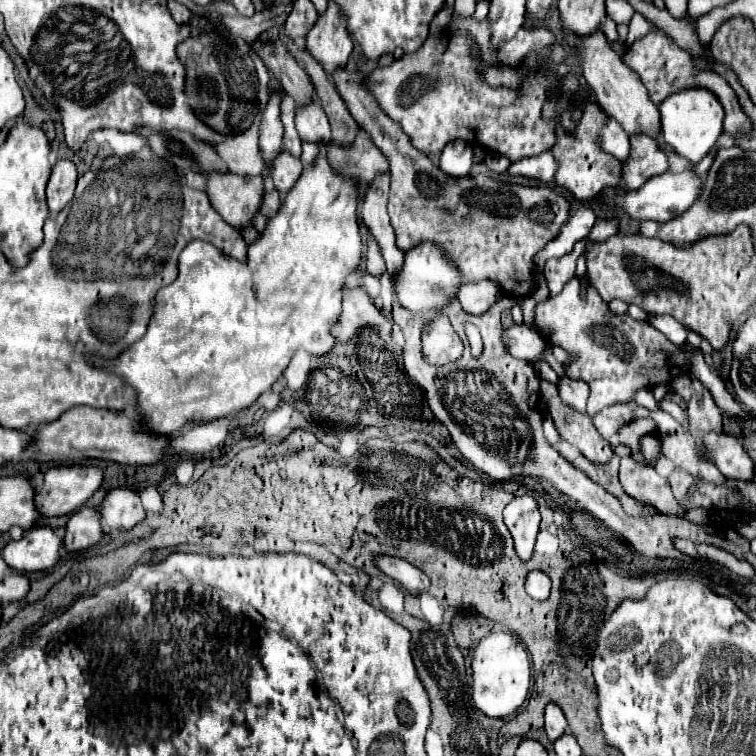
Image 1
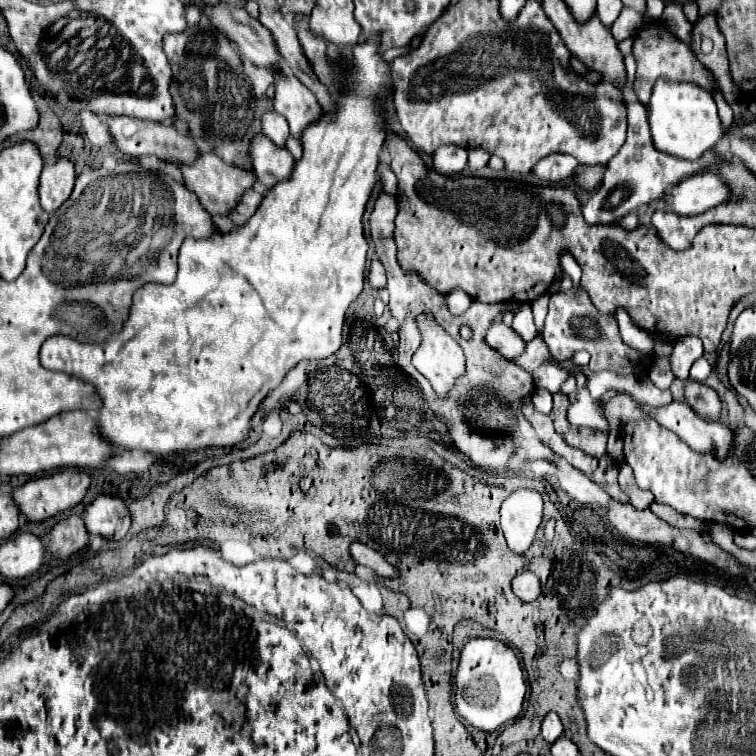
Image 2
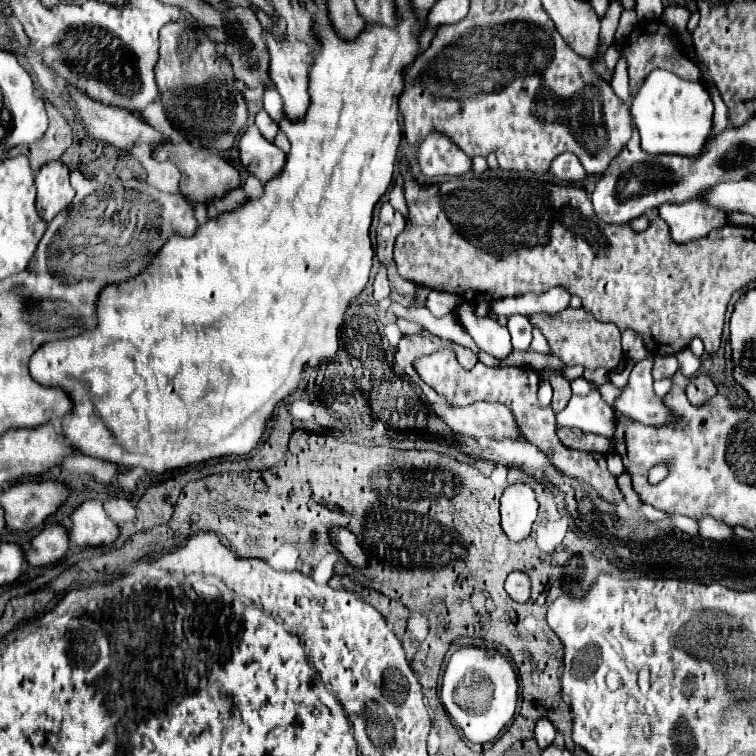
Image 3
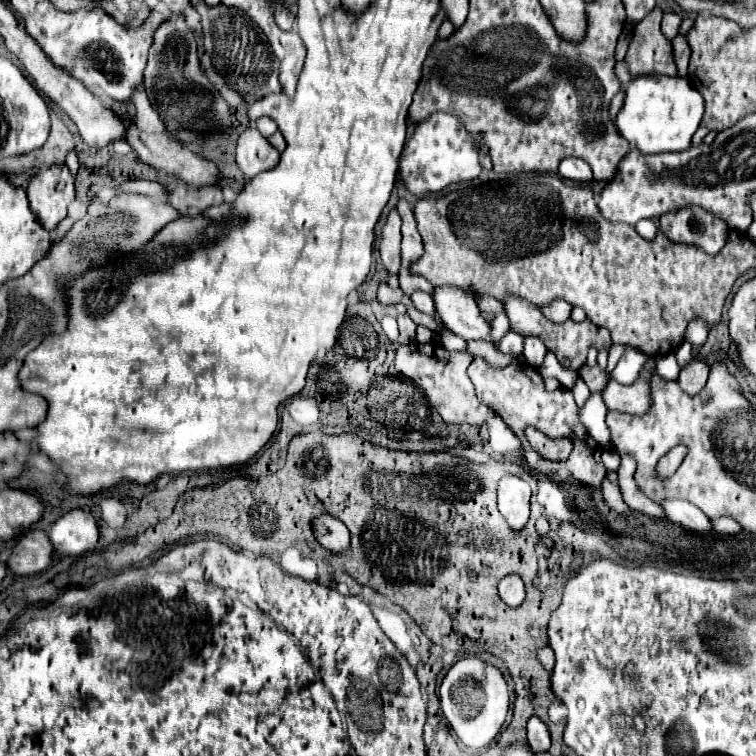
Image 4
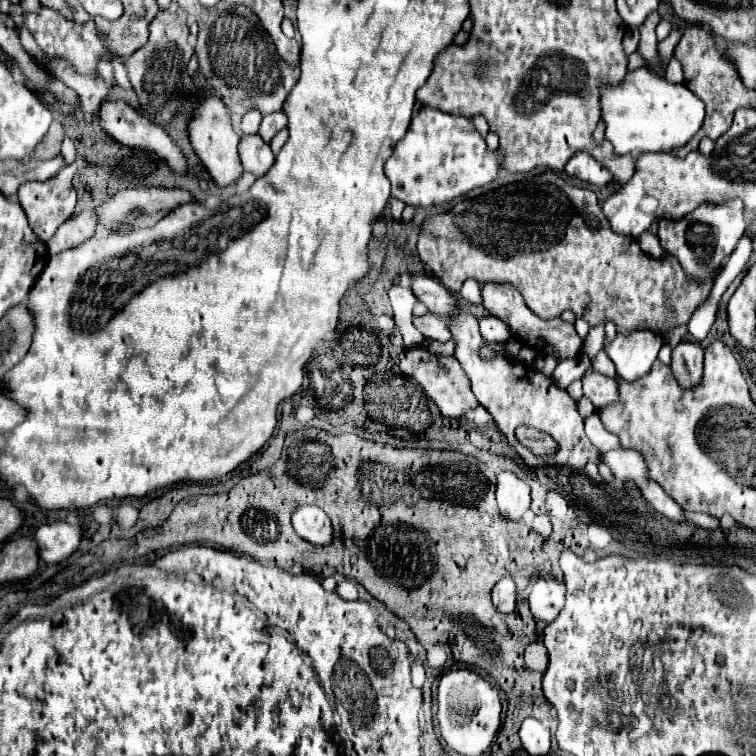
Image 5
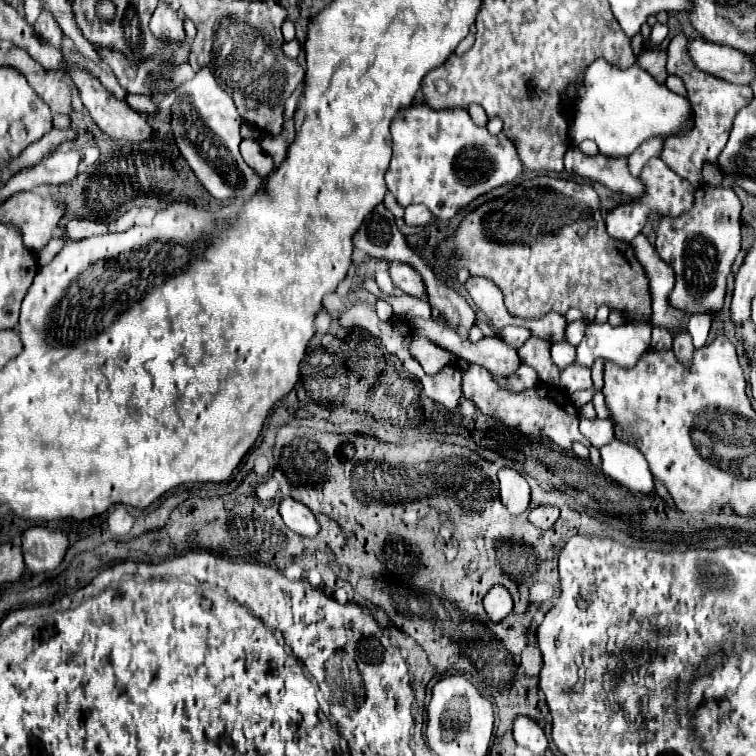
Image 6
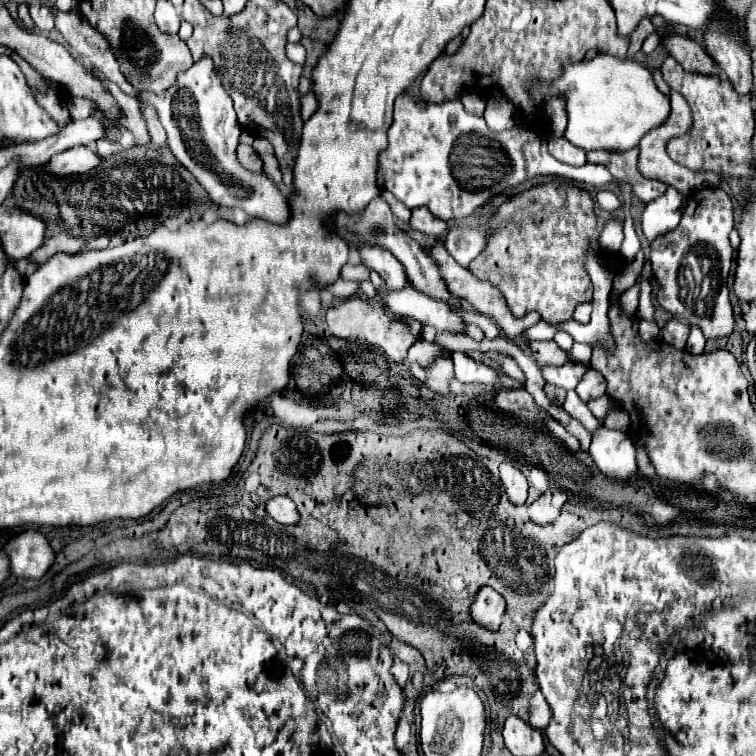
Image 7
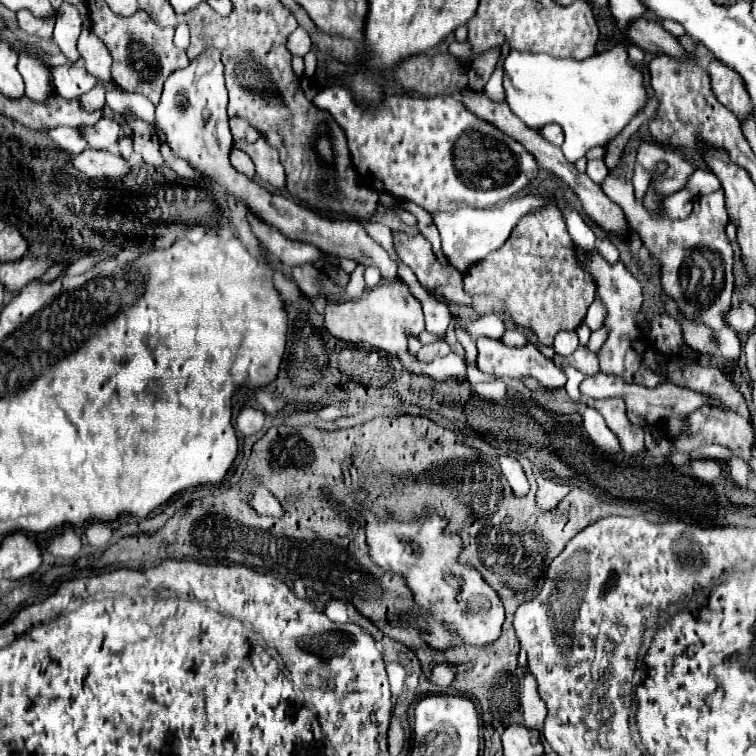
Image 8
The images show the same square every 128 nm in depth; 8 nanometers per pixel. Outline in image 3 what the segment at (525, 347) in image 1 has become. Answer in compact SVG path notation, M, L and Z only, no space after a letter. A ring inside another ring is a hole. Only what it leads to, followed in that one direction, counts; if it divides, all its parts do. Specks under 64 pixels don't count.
M462 302L456 316L482 352L488 352L494 358L508 356L508 352L512 350L512 344L510 344L510 336L508 336L506 326L498 324L498 320L494 320L492 316L476 318L474 304L470 304L470 302Z

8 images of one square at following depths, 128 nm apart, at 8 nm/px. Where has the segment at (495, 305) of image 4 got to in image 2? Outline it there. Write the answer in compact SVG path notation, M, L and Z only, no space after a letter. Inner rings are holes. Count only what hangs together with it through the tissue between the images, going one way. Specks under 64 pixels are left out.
M526 303L521 304L519 311L514 315L512 328L526 340L530 342L538 332L534 326L534 318L532 318L532 308Z

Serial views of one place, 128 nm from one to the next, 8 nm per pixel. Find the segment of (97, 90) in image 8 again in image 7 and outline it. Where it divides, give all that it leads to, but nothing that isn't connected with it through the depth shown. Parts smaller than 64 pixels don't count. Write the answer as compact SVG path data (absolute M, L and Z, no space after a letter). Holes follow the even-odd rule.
M71 96L67 100L68 110L72 120L80 120L80 118L88 118L91 111L95 109L95 104L91 100Z

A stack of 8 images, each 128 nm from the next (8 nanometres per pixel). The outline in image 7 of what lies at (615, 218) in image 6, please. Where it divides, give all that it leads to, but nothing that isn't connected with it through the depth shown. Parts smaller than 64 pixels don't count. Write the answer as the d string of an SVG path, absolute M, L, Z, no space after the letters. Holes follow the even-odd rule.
M608 220L606 226L602 228L600 234L600 246L608 252L618 252L624 240L624 232L622 232L622 222L620 220Z

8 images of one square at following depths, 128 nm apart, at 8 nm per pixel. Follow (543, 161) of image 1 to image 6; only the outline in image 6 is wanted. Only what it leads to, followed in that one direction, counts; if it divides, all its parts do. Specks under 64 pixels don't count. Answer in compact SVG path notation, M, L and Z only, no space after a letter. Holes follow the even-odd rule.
M572 146L564 156L564 166L572 176L598 182L608 190L628 194L630 198L640 196L644 190L640 178L630 176L626 158L608 158L604 154L586 156L578 146Z

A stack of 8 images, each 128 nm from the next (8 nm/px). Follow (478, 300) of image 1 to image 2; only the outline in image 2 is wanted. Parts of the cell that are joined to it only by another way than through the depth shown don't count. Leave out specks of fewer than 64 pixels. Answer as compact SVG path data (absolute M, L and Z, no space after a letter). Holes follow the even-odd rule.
M458 288L458 290L454 290L454 292L448 294L446 302L448 302L450 312L458 316L458 314L464 314L464 312L470 308L470 304L472 304L474 300L472 300L472 296L466 296L466 292L462 292L462 290Z

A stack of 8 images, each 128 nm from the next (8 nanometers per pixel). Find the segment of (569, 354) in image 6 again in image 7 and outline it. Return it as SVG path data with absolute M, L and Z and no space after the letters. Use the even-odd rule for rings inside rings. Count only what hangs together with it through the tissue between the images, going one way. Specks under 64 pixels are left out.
M574 344L568 354L570 354L572 362L588 362L590 360L590 346L586 346L586 344Z

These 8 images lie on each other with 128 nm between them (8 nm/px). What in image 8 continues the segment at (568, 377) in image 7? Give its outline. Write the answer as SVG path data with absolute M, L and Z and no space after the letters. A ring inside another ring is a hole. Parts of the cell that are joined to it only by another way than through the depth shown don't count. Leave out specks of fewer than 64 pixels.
M480 336L476 346L478 346L478 368L486 374L492 374L494 378L516 378L516 380L520 380L522 376L532 376L542 386L548 386L548 388L562 388L566 384L566 374L550 358L546 358L534 344L526 344L520 348L508 348L500 340Z

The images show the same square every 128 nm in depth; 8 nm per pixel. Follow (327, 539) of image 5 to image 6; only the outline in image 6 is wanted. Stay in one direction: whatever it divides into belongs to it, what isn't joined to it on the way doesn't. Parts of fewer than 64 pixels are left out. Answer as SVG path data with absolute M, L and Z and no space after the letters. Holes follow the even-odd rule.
M286 496L280 504L280 514L282 514L282 520L284 524L300 534L300 536L306 536L306 538L314 538L318 536L320 532L320 522L316 520L316 516L310 512L308 506L304 506L302 502L296 502L294 498Z

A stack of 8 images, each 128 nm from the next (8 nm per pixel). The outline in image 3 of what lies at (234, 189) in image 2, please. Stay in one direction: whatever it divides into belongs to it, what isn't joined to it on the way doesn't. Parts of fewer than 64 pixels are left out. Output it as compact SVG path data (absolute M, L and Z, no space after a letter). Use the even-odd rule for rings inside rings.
M168 142L160 148L154 148L154 158L156 160L172 160L178 168L184 170L184 176L180 180L180 192L192 200L192 202L200 202L200 204L210 204L212 200L218 200L222 198L224 194L228 194L230 190L238 188L240 186L240 172L230 164L226 162L222 156L216 156L216 154L210 154L208 150L198 150L198 148L192 148L188 142Z

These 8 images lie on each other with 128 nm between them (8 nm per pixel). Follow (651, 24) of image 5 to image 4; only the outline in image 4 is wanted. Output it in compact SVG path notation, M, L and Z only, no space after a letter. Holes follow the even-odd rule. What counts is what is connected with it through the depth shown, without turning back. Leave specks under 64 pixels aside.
M656 8L644 18L644 22L636 24L632 42L624 58L630 70L630 78L642 74L678 74L672 42L660 32L660 20L662 10Z

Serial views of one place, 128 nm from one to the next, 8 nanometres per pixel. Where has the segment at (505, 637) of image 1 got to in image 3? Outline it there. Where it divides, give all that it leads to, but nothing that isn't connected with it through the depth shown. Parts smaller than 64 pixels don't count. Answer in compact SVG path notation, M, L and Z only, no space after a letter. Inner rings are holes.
M462 646L452 654L444 670L440 702L464 736L476 744L494 740L512 720L518 704L518 676L512 662L494 648Z

